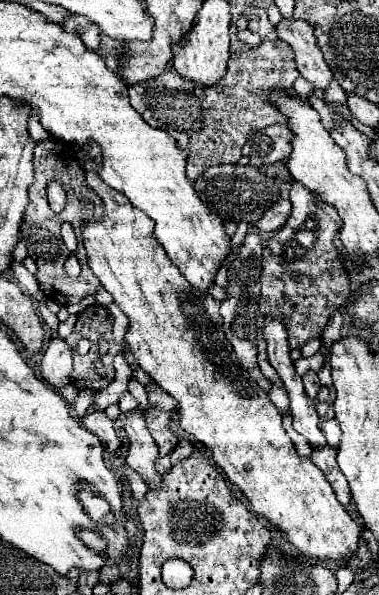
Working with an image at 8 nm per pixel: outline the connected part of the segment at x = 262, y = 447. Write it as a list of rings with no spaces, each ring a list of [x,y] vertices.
[[[87,171],[87,179],[85,179],[85,185],[95,189],[99,193],[99,197],[103,199],[105,203],[105,215],[101,217],[101,221],[97,223],[85,223],[83,227],[83,245],[85,245],[85,251],[87,251],[87,257],[89,257],[89,267],[93,269],[93,273],[97,275],[97,279],[103,283],[103,287],[111,293],[111,297],[115,299],[115,303],[119,305],[119,309],[129,317],[129,331],[125,335],[125,341],[129,345],[129,351],[133,353],[137,365],[141,365],[147,375],[159,385],[163,387],[173,399],[177,399],[179,403],[179,427],[183,431],[187,431],[189,435],[193,435],[199,443],[203,443],[209,451],[211,451],[211,457],[213,461],[227,473],[229,481],[247,497],[247,501],[251,503],[253,511],[261,517],[265,517],[269,523],[273,523],[283,535],[285,539],[299,551],[303,553],[307,559],[317,559],[317,561],[325,561],[325,563],[331,563],[333,567],[343,567],[347,565],[349,567],[349,559],[355,557],[355,549],[359,549],[359,545],[363,545],[363,539],[361,539],[361,527],[357,525],[355,519],[349,517],[349,513],[341,507],[341,503],[335,499],[335,493],[329,485],[329,481],[325,479],[325,475],[313,465],[313,463],[301,463],[301,457],[297,455],[295,451],[295,445],[293,441],[289,439],[289,435],[285,433],[285,429],[281,427],[281,415],[277,411],[277,407],[271,403],[271,399],[267,399],[269,395],[257,385],[257,381],[251,379],[251,375],[241,367],[241,363],[237,361],[233,349],[231,349],[231,343],[227,341],[225,333],[223,333],[223,317],[219,313],[219,301],[213,299],[211,295],[207,297],[199,297],[199,293],[195,293],[195,289],[191,289],[191,283],[179,273],[179,269],[175,269],[175,265],[171,265],[171,259],[163,253],[163,247],[159,245],[159,241],[155,241],[155,237],[151,237],[151,229],[155,227],[155,223],[151,219],[147,219],[145,213],[141,213],[139,209],[135,209],[131,205],[131,201],[127,201],[127,197],[123,197],[121,193],[115,193],[115,189],[111,189],[109,185],[105,185],[101,181],[101,177],[95,173],[95,171]]]

